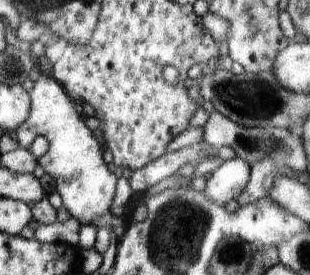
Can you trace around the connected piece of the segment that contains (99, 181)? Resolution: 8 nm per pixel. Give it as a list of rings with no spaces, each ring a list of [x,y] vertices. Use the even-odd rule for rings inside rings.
[[[45,75],[39,76],[29,93],[31,95],[30,115],[27,121],[16,129],[17,142],[20,147],[28,150],[39,135],[49,140],[48,153],[37,158],[37,161],[44,171],[53,178],[54,187],[57,193],[61,195],[62,205],[65,206],[71,218],[76,219],[81,225],[90,225],[93,219],[97,219],[97,217],[111,211],[111,204],[113,203],[113,197],[115,197],[115,185],[118,179],[109,168],[110,161],[107,153],[101,147],[101,140],[96,139],[92,131],[87,128],[85,124],[87,113],[79,109],[55,78]]]

